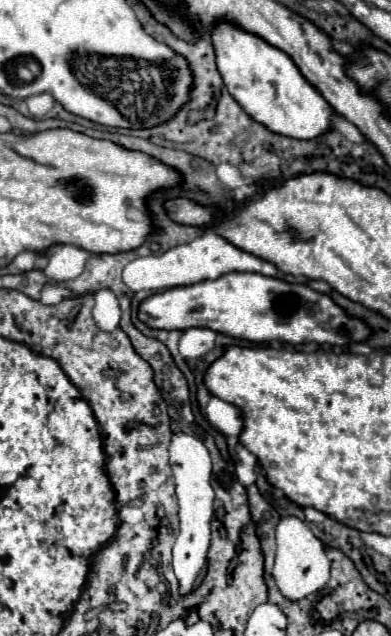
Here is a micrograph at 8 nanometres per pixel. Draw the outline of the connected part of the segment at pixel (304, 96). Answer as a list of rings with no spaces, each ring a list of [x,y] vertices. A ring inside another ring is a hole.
[[[219,23],[213,31],[217,67],[231,97],[257,123],[273,133],[293,139],[315,139],[329,133],[335,123],[335,111],[325,97],[299,73],[287,53],[265,43],[257,35],[245,33],[229,23]]]

